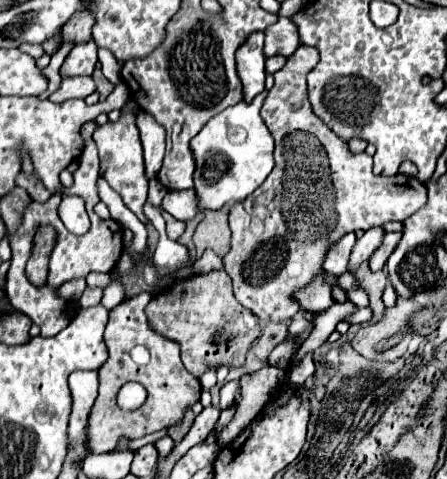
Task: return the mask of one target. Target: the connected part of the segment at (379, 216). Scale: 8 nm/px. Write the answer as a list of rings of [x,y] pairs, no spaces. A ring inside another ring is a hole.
[[[297,48],[297,52],[289,56],[287,64],[279,72],[275,72],[275,84],[267,92],[261,108],[261,118],[275,138],[275,168],[251,196],[231,204],[229,210],[231,248],[223,256],[223,266],[233,280],[235,298],[265,322],[291,320],[299,312],[299,304],[291,296],[297,288],[307,286],[311,278],[321,270],[321,256],[325,256],[325,248],[329,248],[333,240],[339,240],[347,232],[369,230],[391,220],[403,222],[421,206],[425,206],[427,200],[425,184],[421,184],[417,178],[403,174],[373,176],[373,158],[365,152],[353,154],[347,140],[339,138],[323,120],[313,114],[307,100],[305,78],[315,68],[317,60],[319,52],[315,48]],[[297,134],[311,138],[313,144],[307,144],[303,148],[303,140],[295,140]]]

